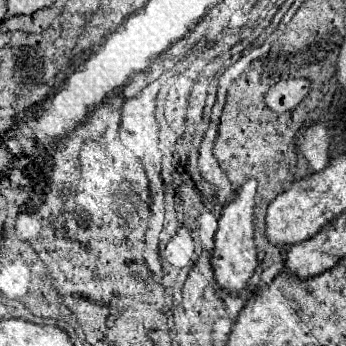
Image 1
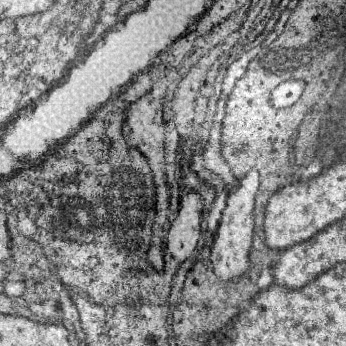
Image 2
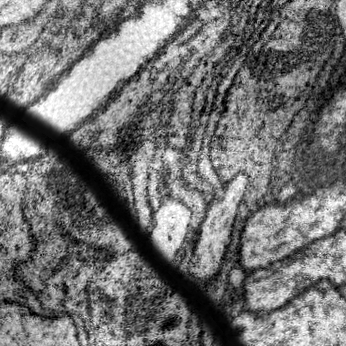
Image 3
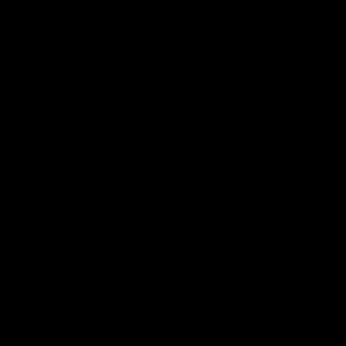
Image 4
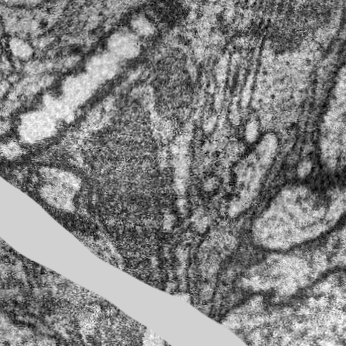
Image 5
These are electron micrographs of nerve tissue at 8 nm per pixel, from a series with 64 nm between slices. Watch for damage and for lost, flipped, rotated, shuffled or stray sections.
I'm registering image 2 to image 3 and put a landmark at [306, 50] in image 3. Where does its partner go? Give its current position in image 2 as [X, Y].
[316, 41]

